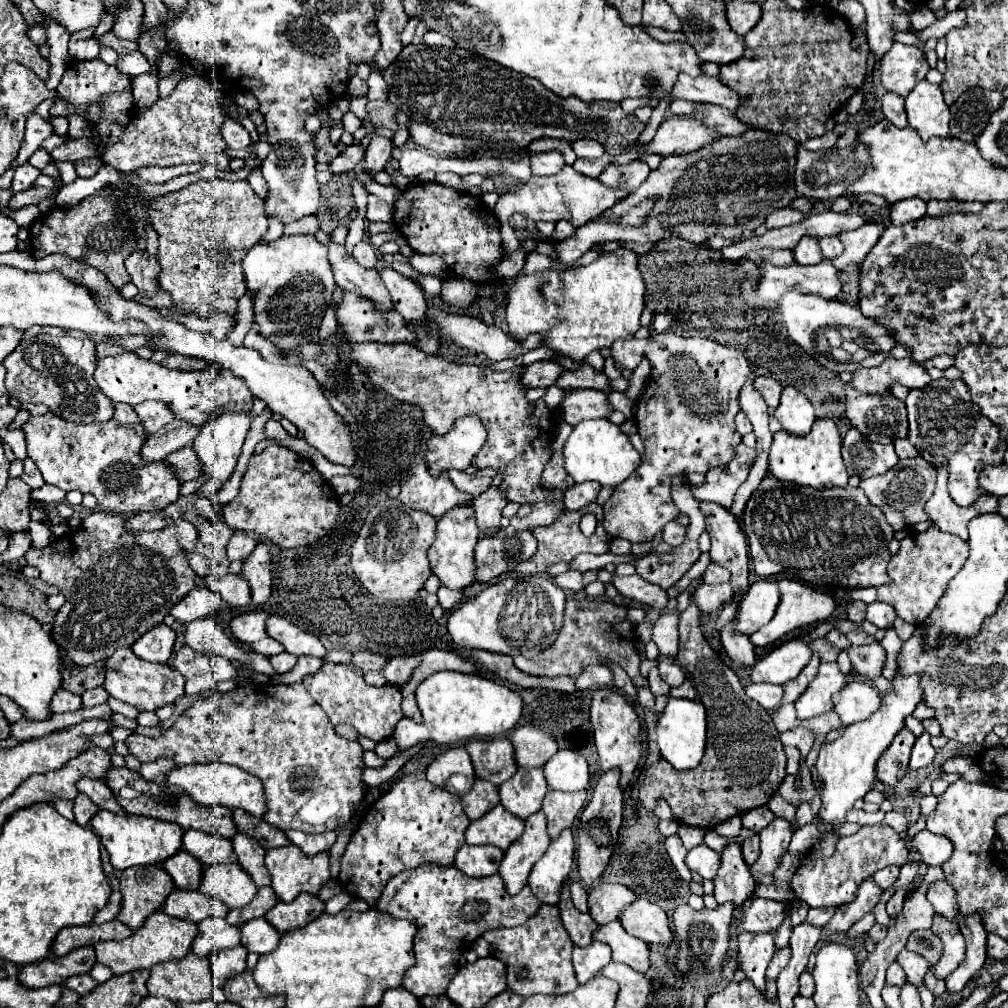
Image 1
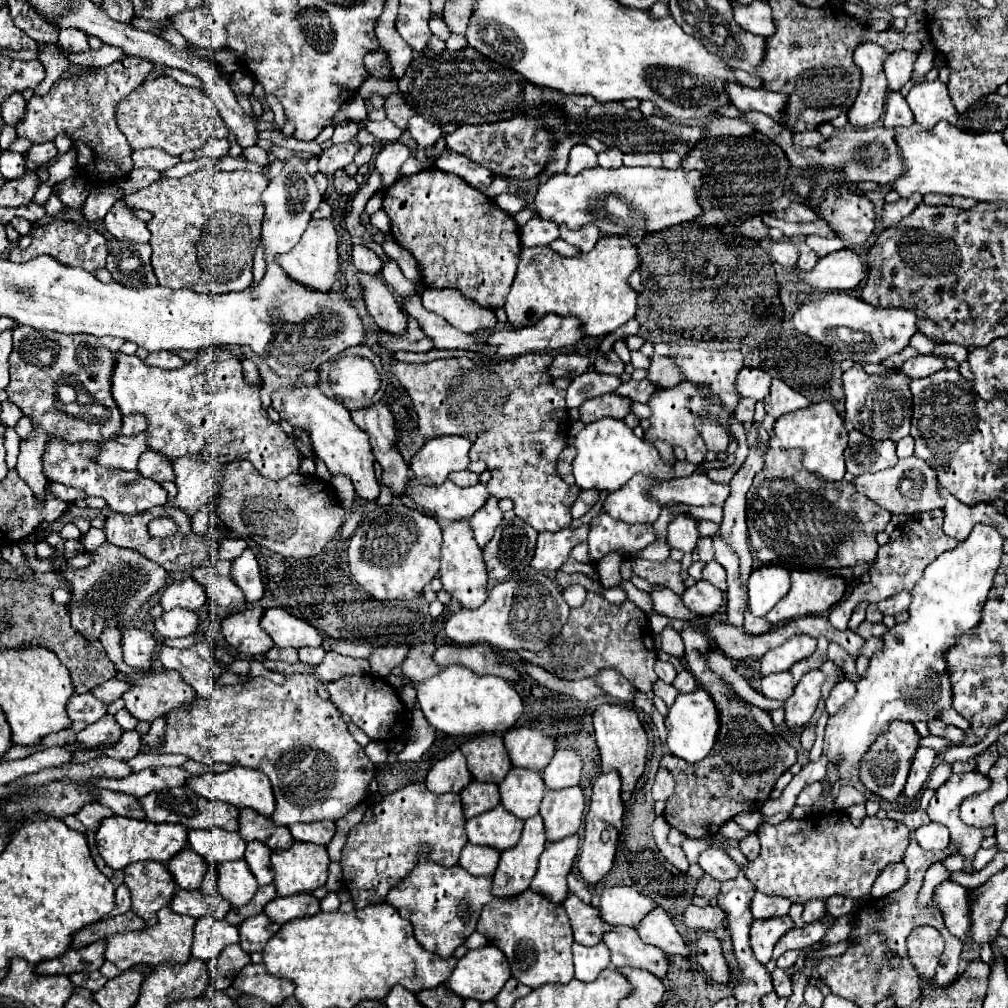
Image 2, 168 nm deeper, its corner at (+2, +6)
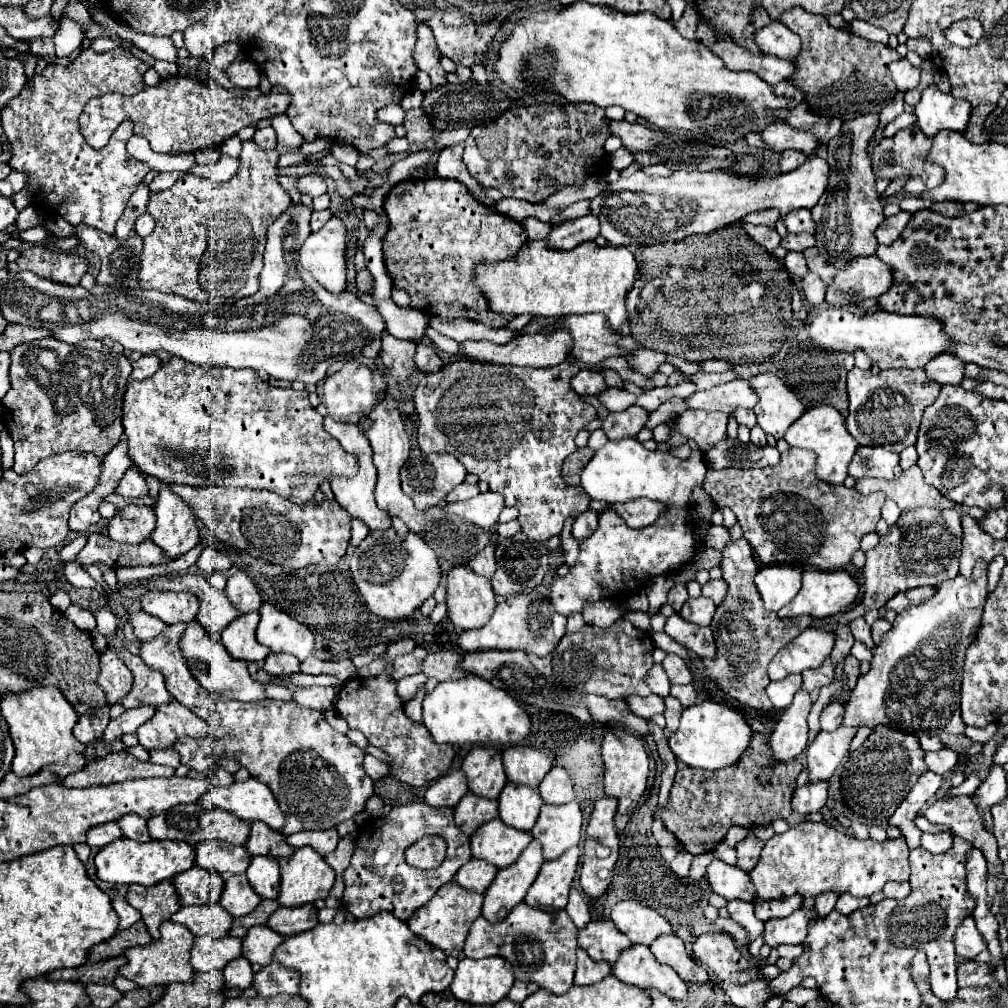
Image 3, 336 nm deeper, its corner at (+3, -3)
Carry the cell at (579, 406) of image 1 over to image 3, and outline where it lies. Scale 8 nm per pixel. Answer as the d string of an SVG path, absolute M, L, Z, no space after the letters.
M635 405L627 411L609 413L609 417L603 421L603 431L611 441L619 441L625 437L635 439L639 431L645 427L647 419L649 419L649 413Z

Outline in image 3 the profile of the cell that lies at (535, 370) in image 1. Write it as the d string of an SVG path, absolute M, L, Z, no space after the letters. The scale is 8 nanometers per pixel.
M581 369L571 379L571 385L573 385L573 391L579 395L599 395L605 389L609 389L599 369Z

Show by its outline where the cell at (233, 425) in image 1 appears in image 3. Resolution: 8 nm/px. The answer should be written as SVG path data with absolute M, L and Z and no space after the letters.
M165 483L161 485L159 499L153 509L157 517L157 527L151 533L151 539L155 545L161 547L165 559L177 559L197 545L199 533L193 511Z

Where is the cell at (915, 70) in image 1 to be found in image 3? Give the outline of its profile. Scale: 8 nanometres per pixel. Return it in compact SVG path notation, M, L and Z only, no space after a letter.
M907 59L893 61L889 65L889 69L891 69L893 81L895 81L895 85L897 85L899 91L909 91L909 89L915 89L919 85L921 71L917 67L913 67Z

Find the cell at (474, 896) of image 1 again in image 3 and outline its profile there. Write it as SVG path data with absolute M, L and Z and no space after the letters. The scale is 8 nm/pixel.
M451 881L449 885L443 885L423 909L413 913L413 917L407 923L413 933L423 937L431 945L443 949L447 955L459 955L463 951L463 941L469 933L471 923L481 915L481 905L483 905L483 895L471 893L461 885L457 885L455 881Z

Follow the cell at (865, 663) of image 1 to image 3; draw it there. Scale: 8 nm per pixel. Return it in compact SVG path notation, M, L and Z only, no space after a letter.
M677 613L667 619L665 633L675 639L679 645L691 649L697 657L713 657L715 655L715 641L711 627L697 627L687 623Z

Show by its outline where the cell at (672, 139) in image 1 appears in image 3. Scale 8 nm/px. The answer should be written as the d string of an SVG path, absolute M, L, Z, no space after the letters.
M779 121L769 125L761 133L761 137L773 151L779 151L779 153L787 151L787 149L801 149L801 153L811 155L813 151L817 151L821 147L821 143L817 141L817 137L813 137L813 133L793 129L791 125L785 125Z

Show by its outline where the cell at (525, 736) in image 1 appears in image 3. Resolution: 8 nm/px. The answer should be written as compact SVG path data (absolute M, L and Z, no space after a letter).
M507 747L503 751L503 767L507 779L529 787L539 787L543 777L551 769L551 761L535 747Z

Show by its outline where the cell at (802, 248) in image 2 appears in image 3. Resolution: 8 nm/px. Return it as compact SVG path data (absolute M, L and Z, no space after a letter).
M807 273L803 279L801 279L801 291L803 291L803 297L809 305L813 307L819 307L823 301L825 301L825 285L823 281L815 275L815 273Z

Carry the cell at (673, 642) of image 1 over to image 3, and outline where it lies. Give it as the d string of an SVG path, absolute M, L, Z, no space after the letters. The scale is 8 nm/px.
M669 653L669 655L663 659L663 667L665 667L671 683L681 683L681 685L693 683L693 675L691 675L687 663L685 663L679 655Z

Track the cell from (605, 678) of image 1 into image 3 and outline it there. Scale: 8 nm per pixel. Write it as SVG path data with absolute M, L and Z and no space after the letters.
M633 695L633 697L627 699L627 703L629 703L629 707L631 707L631 711L633 711L635 715L645 717L645 719L653 717L655 713L663 713L663 711L665 711L665 703L663 703L663 699L657 697L657 695L647 695L647 697L637 697L637 695Z

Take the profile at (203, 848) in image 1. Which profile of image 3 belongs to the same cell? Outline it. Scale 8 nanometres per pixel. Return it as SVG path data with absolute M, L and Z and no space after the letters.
M203 841L195 847L195 852L196 865L217 871L219 875L245 873L251 861L251 855L245 853L245 847L235 847L225 841Z

